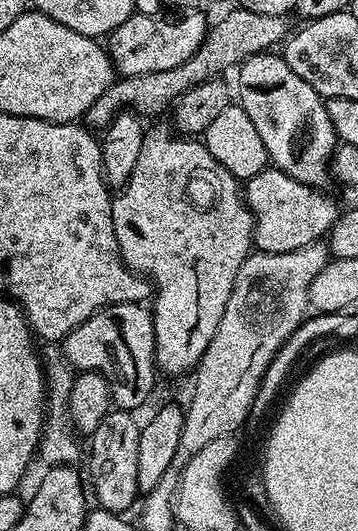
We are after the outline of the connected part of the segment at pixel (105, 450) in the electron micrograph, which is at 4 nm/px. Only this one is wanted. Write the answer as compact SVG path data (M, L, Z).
M110 410L109 414L99 421L99 429L87 443L87 459L89 455L89 475L87 471L87 483L91 488L91 495L97 498L96 506L102 511L115 511L125 513L129 506L136 504L139 499L137 482L139 481L139 437L141 427L133 420L134 416L128 411Z

